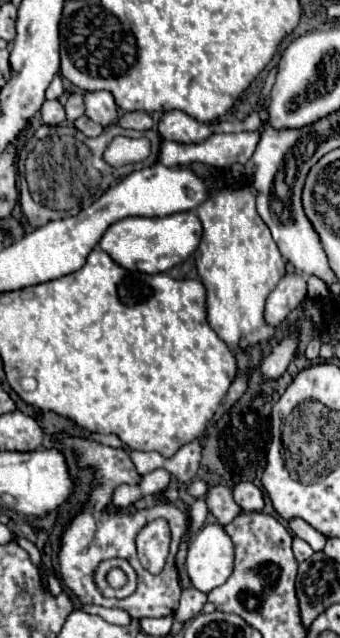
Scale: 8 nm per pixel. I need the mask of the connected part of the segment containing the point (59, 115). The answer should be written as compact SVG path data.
M44 101L40 115L46 125L60 125L66 121L66 113L64 113L64 107L60 105L60 101Z

